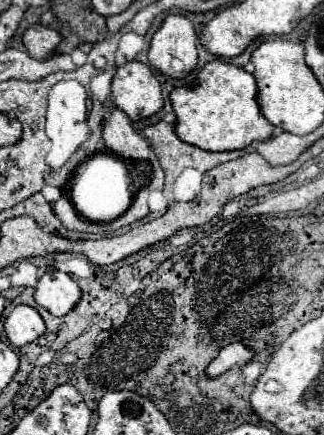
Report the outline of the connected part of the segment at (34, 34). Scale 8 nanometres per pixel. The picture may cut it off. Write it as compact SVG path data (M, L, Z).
M33 25L25 31L23 43L33 59L47 59L55 53L55 47L61 43L61 33L43 25Z

